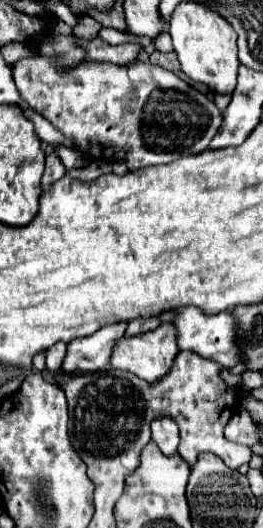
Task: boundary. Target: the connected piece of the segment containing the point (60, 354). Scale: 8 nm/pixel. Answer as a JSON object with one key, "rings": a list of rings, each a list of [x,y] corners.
{"rings":[[[58,342],[48,349],[46,354],[46,370],[49,374],[57,372],[66,355],[66,344]]]}

